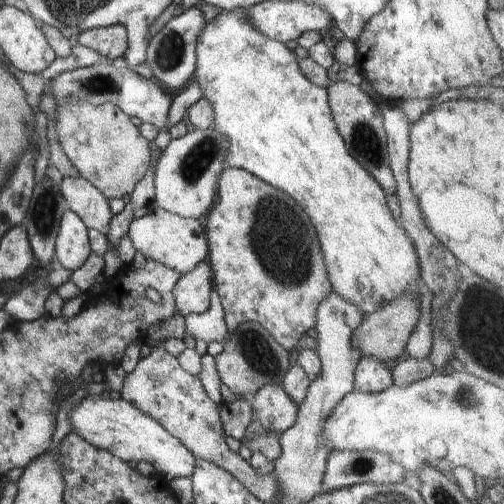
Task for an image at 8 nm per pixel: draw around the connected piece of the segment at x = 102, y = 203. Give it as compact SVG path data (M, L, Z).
M82 175L67 177L62 179L60 194L67 200L68 209L77 214L88 228L108 234L112 210L108 199L96 186Z

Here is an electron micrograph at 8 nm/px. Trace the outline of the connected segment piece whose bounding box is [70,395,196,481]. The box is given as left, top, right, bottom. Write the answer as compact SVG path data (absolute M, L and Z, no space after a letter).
M101 395L84 398L82 402L78 402L72 410L70 410L70 424L72 432L81 436L100 450L105 450L110 454L114 454L116 458L120 458L124 462L148 462L154 469L155 474L164 476L166 480L171 481L177 478L191 478L194 474L194 466L196 466L196 457L186 448L175 436L172 436L163 426L160 426L153 418L138 410L136 406L132 406L128 400L122 397L118 400L112 398L102 398Z

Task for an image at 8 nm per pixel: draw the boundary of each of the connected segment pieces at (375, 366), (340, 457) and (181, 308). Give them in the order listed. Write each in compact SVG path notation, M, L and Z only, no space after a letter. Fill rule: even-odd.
M372 356L360 357L355 368L354 392L377 394L393 385L391 366L382 364Z
M373 450L360 452L331 451L326 460L322 483L324 493L357 484L396 484L404 480L406 469L392 462L388 454Z
M208 262L196 264L192 270L182 275L172 294L174 294L174 314L186 318L188 314L200 314L210 308L210 292L214 288L212 267Z

